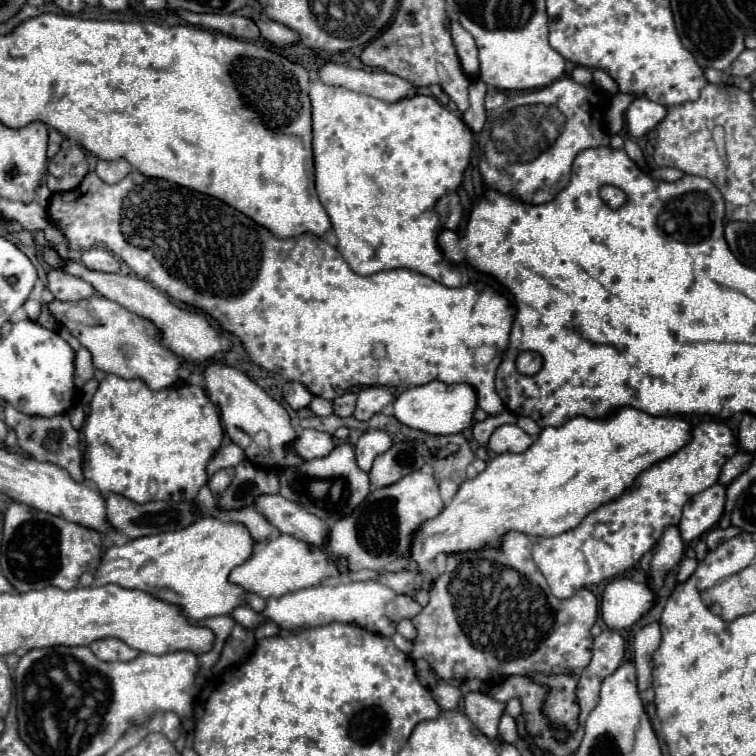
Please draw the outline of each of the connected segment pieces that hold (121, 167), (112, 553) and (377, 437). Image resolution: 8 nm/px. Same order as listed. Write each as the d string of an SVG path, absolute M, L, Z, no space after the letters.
M124 159L118 161L98 161L96 165L96 173L102 181L106 183L118 183L120 179L124 179L130 173L130 163Z
M200 517L186 529L146 535L128 541L126 545L110 547L102 565L94 575L96 585L120 585L124 589L146 591L160 601L176 605L194 621L229 614L238 605L248 605L262 611L266 601L256 593L246 593L238 585L230 585L228 575L234 565L242 565L254 553L256 541L242 523L222 521L216 517Z
M366 431L354 446L356 461L362 471L370 471L374 459L392 447L386 431Z

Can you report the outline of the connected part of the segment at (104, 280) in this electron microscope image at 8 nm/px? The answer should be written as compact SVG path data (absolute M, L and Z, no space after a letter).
M44 247L44 261L52 269L62 269L64 273L70 273L74 277L82 277L84 281L90 281L94 291L100 293L102 297L112 299L114 303L128 309L130 313L154 323L154 327L160 331L162 345L166 345L172 353L176 353L178 357L182 357L186 361L204 363L204 361L212 359L216 353L230 349L230 341L226 337L218 335L218 331L210 327L210 323L206 321L204 315L176 307L160 289L156 289L154 285L150 285L144 279L138 279L134 275L120 275L120 273L94 273L94 269L86 269L86 265L82 265L80 261L62 259L54 247Z

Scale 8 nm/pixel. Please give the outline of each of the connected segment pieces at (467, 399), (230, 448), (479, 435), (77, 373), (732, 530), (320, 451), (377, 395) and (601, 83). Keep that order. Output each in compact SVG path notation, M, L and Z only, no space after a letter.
M430 381L426 385L402 391L400 397L396 397L394 401L394 417L412 429L420 429L432 435L452 435L472 427L476 407L478 407L478 397L472 385L468 383L448 385L442 381Z
M228 443L228 445L220 447L220 449L216 451L216 455L214 455L214 457L208 461L208 465L206 465L208 477L212 477L216 471L220 471L220 469L224 469L224 467L234 467L234 465L240 463L242 459L244 459L244 451L242 451L238 445Z
M504 409L504 411L498 413L498 415L490 415L490 417L488 417L486 421L482 421L482 423L474 423L474 427L472 427L474 439L476 439L480 445L486 445L488 439L490 439L490 435L492 435L492 431L494 431L496 427L504 425L504 423L516 423L516 415L510 413L508 409Z
M82 347L80 351L76 351L76 359L74 359L74 385L76 385L76 389L80 389L88 379L92 379L92 375L94 375L92 357Z
M716 527L706 535L706 545L708 545L708 549L716 549L722 541L726 541L730 537L736 537L738 533L740 533L738 527L728 527L728 529L718 529Z
M304 429L302 435L298 435L288 447L290 453L296 453L304 461L316 459L316 457L326 457L332 449L334 449L332 435L314 431L314 429Z
M364 387L358 393L358 403L354 411L354 419L368 421L372 415L380 413L382 407L394 401L394 395L384 387Z
M594 69L594 83L596 83L600 89L604 89L606 93L610 93L610 95L614 95L614 93L618 91L618 85L614 83L614 79L612 79L606 71Z

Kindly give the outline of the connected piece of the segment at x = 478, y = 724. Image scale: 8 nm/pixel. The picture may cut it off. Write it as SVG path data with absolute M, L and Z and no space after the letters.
M468 693L464 697L466 717L470 717L474 727L490 741L498 739L498 723L500 723L502 711L504 711L504 705L484 693Z

